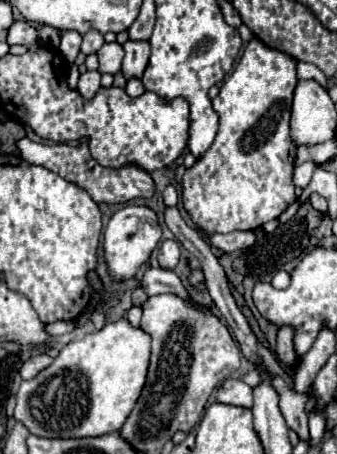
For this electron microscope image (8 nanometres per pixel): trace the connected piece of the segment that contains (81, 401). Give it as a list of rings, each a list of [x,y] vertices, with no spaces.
[[[126,319],[106,323],[100,331],[86,335],[80,341],[68,343],[54,363],[40,371],[34,379],[22,381],[16,395],[16,421],[22,421],[30,433],[38,437],[100,437],[118,431],[128,419],[140,391],[146,383],[150,361],[150,335],[140,327],[132,327]]]

